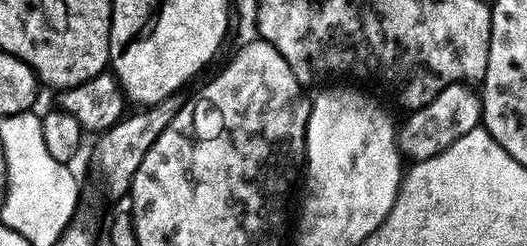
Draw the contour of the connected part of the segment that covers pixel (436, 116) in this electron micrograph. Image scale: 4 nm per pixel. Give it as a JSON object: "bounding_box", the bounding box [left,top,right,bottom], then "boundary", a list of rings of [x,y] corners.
{"bounding_box":[398,83,481,161],"boundary":[[[467,83],[448,84],[429,104],[409,111],[408,121],[398,128],[398,147],[409,161],[428,160],[446,146],[450,146],[462,134],[474,130],[481,123],[480,97]]]}

